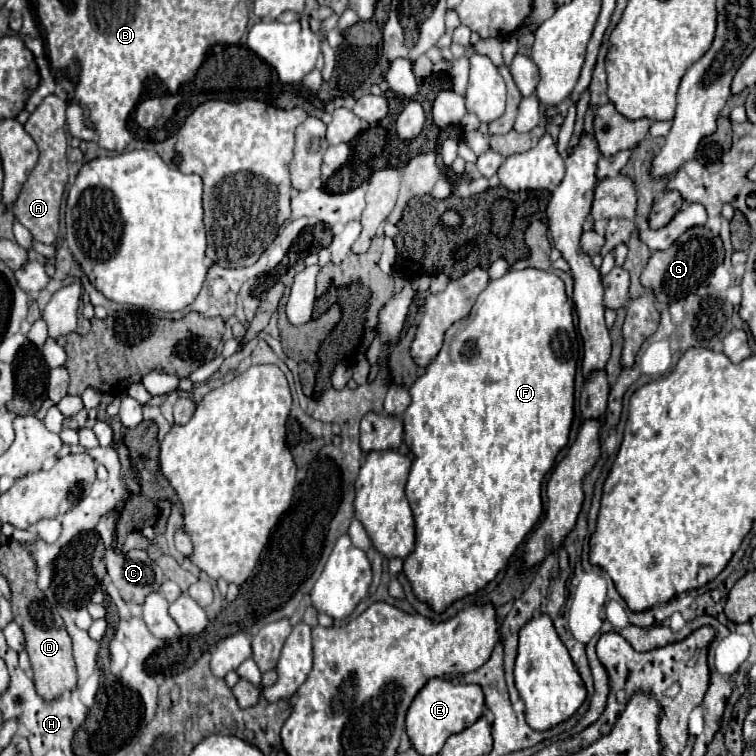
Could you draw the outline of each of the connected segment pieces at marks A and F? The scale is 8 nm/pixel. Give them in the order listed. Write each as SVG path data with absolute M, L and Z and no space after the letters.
M49 95L27 119L25 131L37 143L39 161L35 169L31 171L29 179L25 181L25 185L21 187L21 193L13 205L15 219L33 233L35 241L41 241L45 245L53 245L59 235L59 209L61 209L61 199L63 199L63 191L67 185L67 175L69 175L67 173L65 107L67 107L67 101L59 99L57 95Z
M521 269L521 271L509 271L501 279L489 281L489 285L481 291L477 297L477 303L473 311L461 319L455 321L447 331L443 339L443 347L437 353L437 357L429 363L427 371L417 377L417 381L409 387L411 405L403 413L403 427L405 427L405 443L409 447L409 457L413 461L409 479L407 479L407 499L415 515L415 531L417 531L417 543L415 551L405 559L403 571L413 587L413 593L429 603L435 611L443 611L453 601L471 595L479 589L483 589L509 561L509 557L515 553L517 545L527 537L527 533L535 527L535 523L541 517L543 503L541 503L541 483L547 475L547 471L553 467L557 453L567 445L569 441L569 429L573 421L573 383L575 383L575 349L579 349L577 333L573 325L573 309L565 293L565 283L551 271L541 269Z

